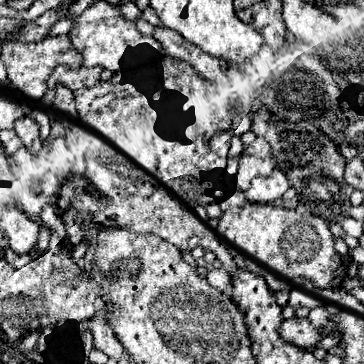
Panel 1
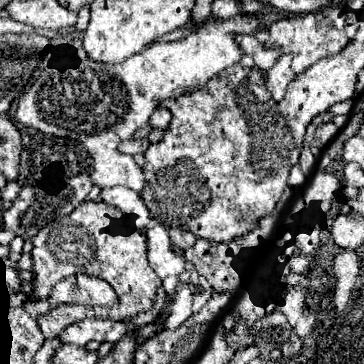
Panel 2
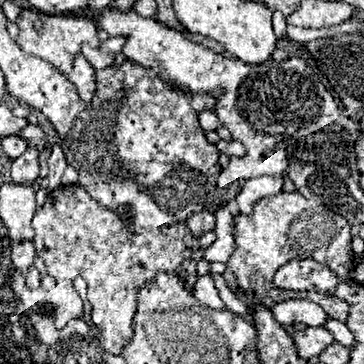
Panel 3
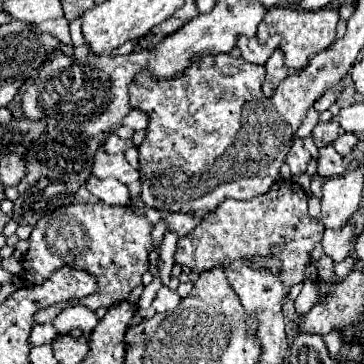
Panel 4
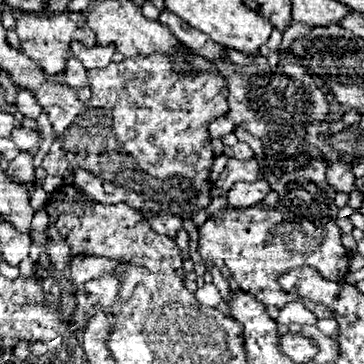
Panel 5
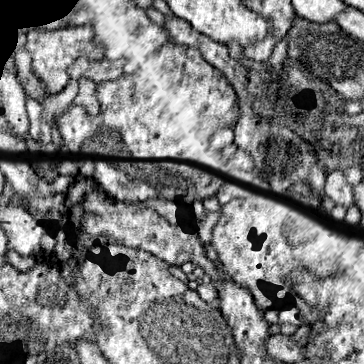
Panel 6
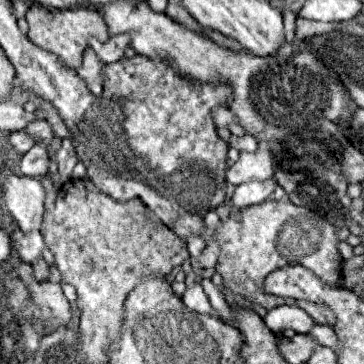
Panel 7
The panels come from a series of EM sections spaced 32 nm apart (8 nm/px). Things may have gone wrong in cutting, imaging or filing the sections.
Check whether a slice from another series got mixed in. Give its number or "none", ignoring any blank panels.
none

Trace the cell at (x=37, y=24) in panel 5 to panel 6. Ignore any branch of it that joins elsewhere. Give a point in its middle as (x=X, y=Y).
(x=51, y=53)

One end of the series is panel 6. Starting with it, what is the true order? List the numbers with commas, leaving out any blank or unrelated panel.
6, 1, 5, 4, 7, 3, 2

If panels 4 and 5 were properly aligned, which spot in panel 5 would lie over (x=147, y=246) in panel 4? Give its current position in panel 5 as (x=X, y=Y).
(x=207, y=250)

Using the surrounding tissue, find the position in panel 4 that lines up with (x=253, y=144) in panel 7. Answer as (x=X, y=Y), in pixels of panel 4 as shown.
(x=110, y=144)

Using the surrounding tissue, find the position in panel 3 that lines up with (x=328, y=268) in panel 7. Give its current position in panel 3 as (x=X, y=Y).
(x=339, y=262)

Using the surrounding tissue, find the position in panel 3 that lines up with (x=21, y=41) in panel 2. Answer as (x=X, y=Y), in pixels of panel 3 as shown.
(x=340, y=42)

